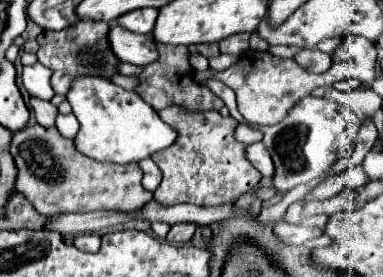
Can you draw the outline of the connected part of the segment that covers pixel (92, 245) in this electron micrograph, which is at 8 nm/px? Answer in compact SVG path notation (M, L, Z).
M80 234L74 238L74 246L84 252L96 252L100 248L100 234Z

